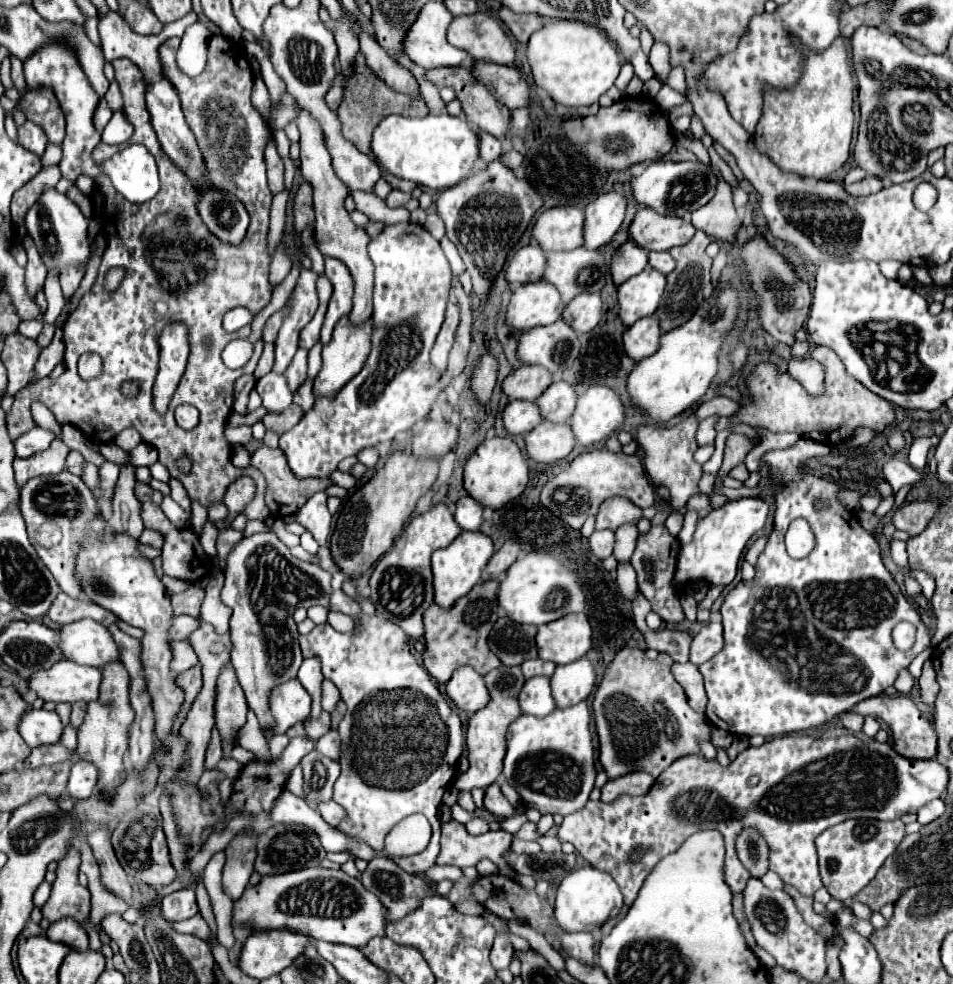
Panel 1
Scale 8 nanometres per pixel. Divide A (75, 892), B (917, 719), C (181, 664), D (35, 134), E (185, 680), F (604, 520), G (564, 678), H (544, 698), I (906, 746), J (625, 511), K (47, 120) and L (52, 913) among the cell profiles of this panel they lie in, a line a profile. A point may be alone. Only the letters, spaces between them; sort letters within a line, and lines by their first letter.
A L
B I
C
D
E
F J
G
H
K

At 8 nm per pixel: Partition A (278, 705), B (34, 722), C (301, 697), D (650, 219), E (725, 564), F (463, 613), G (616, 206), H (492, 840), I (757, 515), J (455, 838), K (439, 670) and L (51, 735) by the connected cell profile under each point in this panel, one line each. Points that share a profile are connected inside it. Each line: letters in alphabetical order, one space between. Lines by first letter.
A C
B L
D
E I
F K
G
H J

